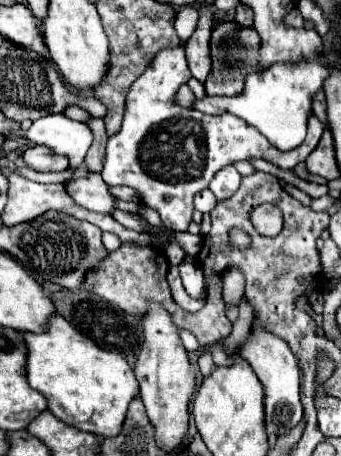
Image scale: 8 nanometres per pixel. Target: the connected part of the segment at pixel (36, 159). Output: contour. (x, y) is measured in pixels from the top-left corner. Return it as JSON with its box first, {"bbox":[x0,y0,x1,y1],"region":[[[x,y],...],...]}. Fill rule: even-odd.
{"bbox":[22,146,68,172],"region":[[[30,146],[22,154],[26,166],[34,168],[36,172],[62,172],[68,168],[66,156],[56,156],[46,146]]]}

